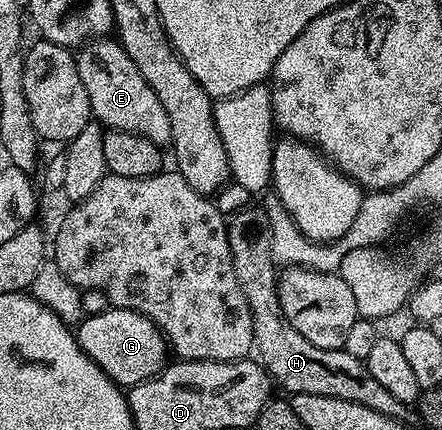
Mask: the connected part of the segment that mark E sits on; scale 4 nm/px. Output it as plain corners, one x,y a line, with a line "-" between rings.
96,38
80,47
75,56
77,74
85,85
85,94
89,94
91,115
104,129
117,132
132,132
149,138
149,142
160,146
171,143
169,114
161,106
161,98
153,94
153,86
141,78
141,70
125,54
115,38

